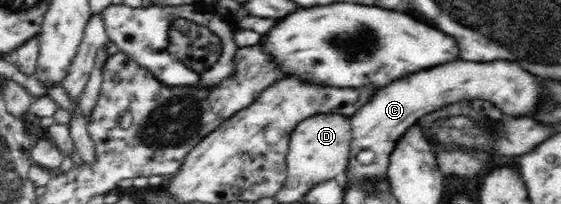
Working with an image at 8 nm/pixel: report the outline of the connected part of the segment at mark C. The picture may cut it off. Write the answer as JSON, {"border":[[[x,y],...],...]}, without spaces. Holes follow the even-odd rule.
{"border":[[[457,60],[453,64],[443,64],[443,66],[425,70],[425,72],[417,72],[413,76],[407,76],[405,80],[394,80],[377,90],[369,102],[361,105],[361,108],[350,118],[352,139],[348,167],[344,172],[342,186],[347,188],[349,182],[357,184],[357,182],[363,182],[369,178],[387,178],[389,154],[393,152],[398,138],[405,135],[411,125],[418,122],[421,116],[429,114],[433,110],[439,110],[445,105],[460,100],[472,101],[473,98],[489,100],[503,113],[527,117],[533,110],[537,110],[535,106],[539,106],[537,102],[543,100],[545,94],[533,74],[521,70],[519,64],[507,62],[507,60],[485,62],[485,64]],[[363,150],[373,152],[375,158],[371,164],[363,165],[357,162],[357,156]]]}

